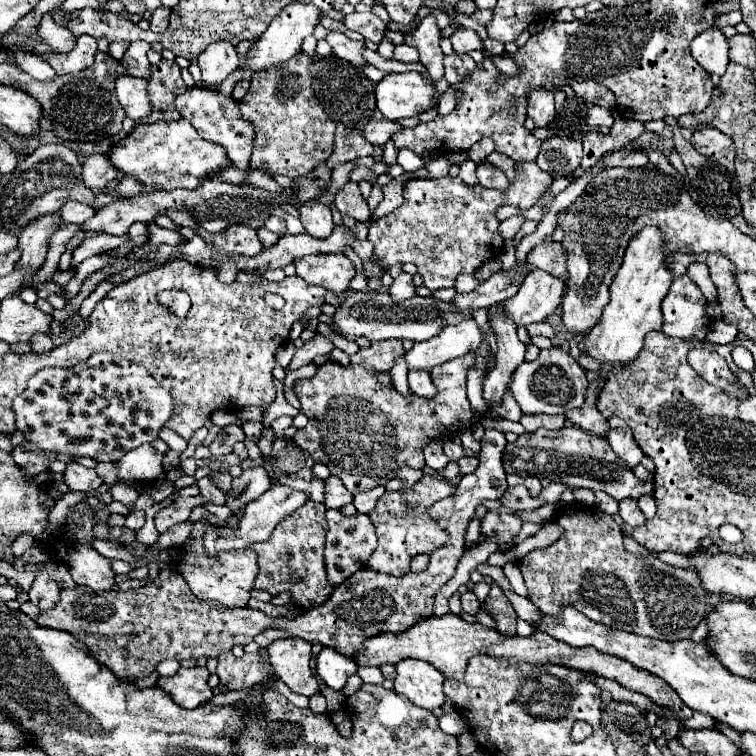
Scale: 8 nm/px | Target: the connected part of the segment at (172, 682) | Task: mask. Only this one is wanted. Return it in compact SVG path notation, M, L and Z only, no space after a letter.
M180 668L174 676L160 676L158 688L168 692L176 704L182 708L198 708L206 700L212 698L212 690L208 688L208 670L206 668Z

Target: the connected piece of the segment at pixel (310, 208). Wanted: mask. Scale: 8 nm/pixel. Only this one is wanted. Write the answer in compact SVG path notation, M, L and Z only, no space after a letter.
M322 202L302 204L298 212L300 212L300 222L306 228L306 234L316 238L326 238L328 234L332 234L334 222L332 222L332 212L326 204Z

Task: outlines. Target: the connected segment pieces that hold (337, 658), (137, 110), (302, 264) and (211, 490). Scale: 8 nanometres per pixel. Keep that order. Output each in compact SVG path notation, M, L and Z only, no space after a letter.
M324 648L318 654L318 676L334 690L342 690L346 686L346 680L356 672L354 660L348 660L334 648Z
M118 76L116 80L116 96L124 106L126 116L132 120L140 120L150 114L150 100L146 96L146 80L136 76Z
M316 254L294 260L296 274L310 284L322 286L334 294L342 294L350 288L350 280L356 276L356 268L346 254Z
M202 478L202 480L198 480L198 486L200 486L200 494L206 498L206 504L224 504L224 500L226 500L226 494L222 492L222 490L218 490L212 482L210 482L210 478Z

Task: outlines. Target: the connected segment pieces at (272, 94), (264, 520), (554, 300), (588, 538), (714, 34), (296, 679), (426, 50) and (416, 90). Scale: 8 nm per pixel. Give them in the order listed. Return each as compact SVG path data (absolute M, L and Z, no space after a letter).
M298 52L296 58L280 64L280 68L272 68L272 72L256 76L250 92L238 102L242 118L252 122L256 130L252 168L296 178L304 172L312 172L316 164L332 156L336 124L324 114L312 92L308 76L310 64L312 58Z
M274 484L260 498L256 498L256 500L252 500L252 502L246 504L238 528L228 528L228 526L212 526L212 528L208 528L208 532L204 534L204 550L208 552L210 558L218 558L220 552L244 550L244 548L248 548L254 542L266 542L272 536L272 530L276 528L276 524L282 522L292 512L296 512L308 500L310 498L308 498L306 492L298 492L298 490L290 488L290 486Z
M532 270L520 292L504 302L504 314L512 318L516 326L524 328L534 322L546 322L560 306L564 290L564 282L544 270Z
M570 504L558 510L556 524L564 530L564 534L548 548L528 552L518 568L524 576L528 598L548 616L556 618L562 608L572 606L594 622L606 624L610 628L634 632L640 636L650 636L658 640L684 640L690 638L692 630L706 616L706 590L694 570L676 568L664 564L656 556L636 556L624 548L624 536L620 526L614 522L610 514L604 514L596 506L584 508L580 504Z
M710 28L698 34L690 42L690 50L694 60L708 72L716 76L724 76L728 68L728 40L718 28Z
M284 638L268 646L272 668L278 678L284 680L294 694L314 696L318 694L318 680L310 668L312 644L302 638Z
M434 16L422 18L420 26L414 32L406 34L406 44L418 48L420 62L426 66L430 78L438 82L444 76L444 52L440 48L440 28Z
M420 72L388 74L376 84L376 106L388 120L418 116L436 106L436 86Z

